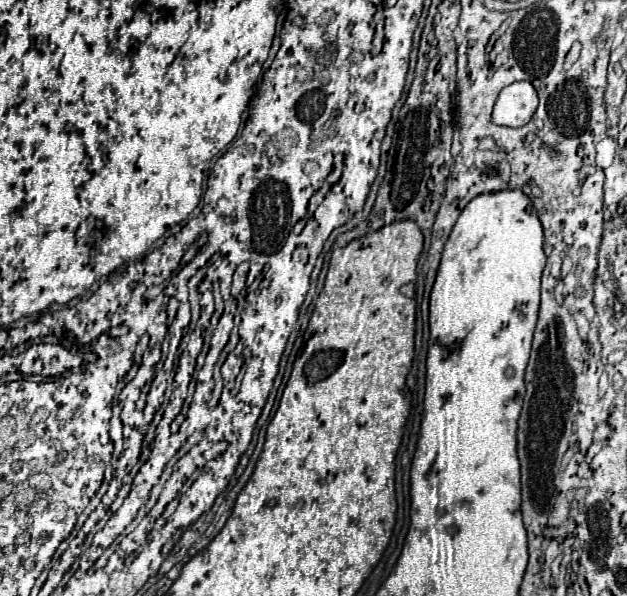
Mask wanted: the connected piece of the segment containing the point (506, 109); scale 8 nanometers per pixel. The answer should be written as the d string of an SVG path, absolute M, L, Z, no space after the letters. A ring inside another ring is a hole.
M514 82L500 92L494 104L492 120L494 124L500 126L518 128L532 120L536 106L538 106L538 94L534 86L530 82Z

